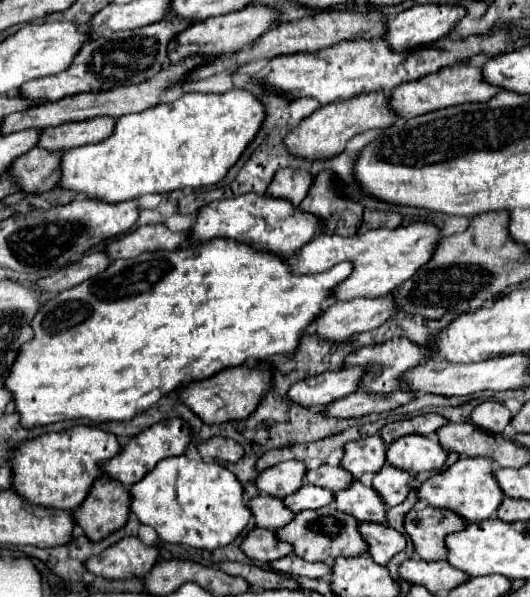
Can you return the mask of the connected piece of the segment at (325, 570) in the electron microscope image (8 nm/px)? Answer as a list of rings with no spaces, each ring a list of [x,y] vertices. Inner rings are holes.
[[[287,555],[283,559],[277,559],[271,563],[271,567],[275,571],[287,573],[287,575],[295,575],[295,577],[313,577],[313,579],[321,579],[321,577],[329,577],[331,575],[331,567],[327,563],[309,563],[297,555]]]

